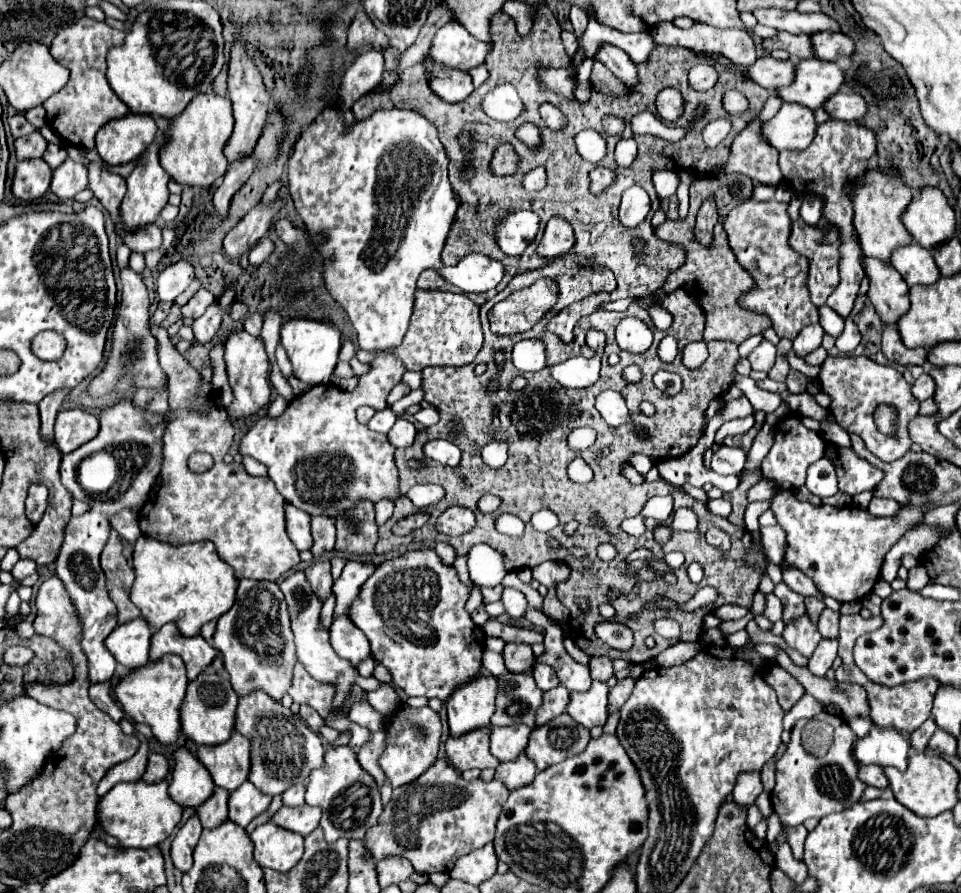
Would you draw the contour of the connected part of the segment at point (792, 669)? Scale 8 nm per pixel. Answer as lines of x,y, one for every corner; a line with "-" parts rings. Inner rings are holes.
776,646
776,650
778,650
776,662
804,686
806,694
812,694
822,704
838,706
844,718
852,718
852,716
868,718
868,700
866,700
864,688
860,688
858,684
816,678
814,674
808,672
808,668
794,666
788,654
780,646

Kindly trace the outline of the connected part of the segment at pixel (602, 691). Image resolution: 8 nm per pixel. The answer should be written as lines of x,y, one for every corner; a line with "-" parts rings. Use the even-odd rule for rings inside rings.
594,682
588,692
572,692
566,712
582,726
604,726
608,718
608,686

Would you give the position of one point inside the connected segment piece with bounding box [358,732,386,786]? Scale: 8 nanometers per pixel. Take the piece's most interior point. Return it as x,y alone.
368,757

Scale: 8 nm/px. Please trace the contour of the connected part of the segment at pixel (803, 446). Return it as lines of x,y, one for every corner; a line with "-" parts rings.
788,414
776,424
776,436
774,436
774,446
770,448
768,456
762,462
762,474
764,478
776,482
780,490
798,490
804,486
806,480
806,470
810,464
814,464
818,458
824,456
826,444
822,436
814,430
808,430
798,414

